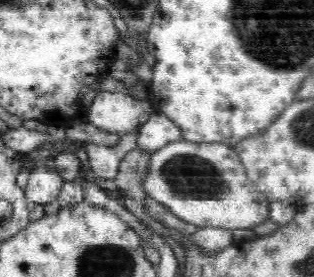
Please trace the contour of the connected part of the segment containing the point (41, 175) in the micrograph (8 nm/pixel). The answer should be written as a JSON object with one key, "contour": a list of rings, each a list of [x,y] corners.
{"contour":[[[39,164],[32,171],[25,186],[25,197],[29,204],[52,203],[56,200],[66,181],[52,169]]]}

